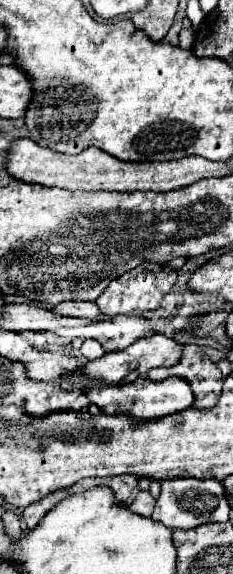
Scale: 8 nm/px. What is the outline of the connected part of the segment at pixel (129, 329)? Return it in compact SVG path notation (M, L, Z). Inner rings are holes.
M118 315L110 321L90 321L80 331L76 331L76 337L80 339L96 339L104 347L104 351L124 351L128 345L132 345L136 339L154 335L150 321L144 317L128 317Z

